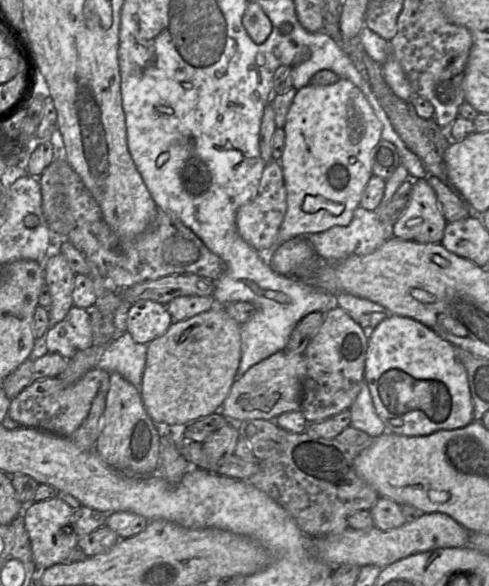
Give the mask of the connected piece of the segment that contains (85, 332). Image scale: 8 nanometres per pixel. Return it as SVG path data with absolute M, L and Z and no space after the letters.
M73 305L61 322L48 329L45 338L49 353L57 353L66 360L78 351L90 348L94 345L94 339L89 310Z

